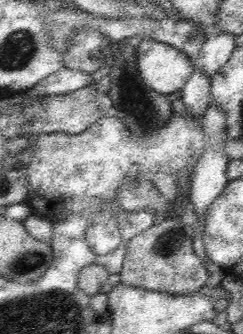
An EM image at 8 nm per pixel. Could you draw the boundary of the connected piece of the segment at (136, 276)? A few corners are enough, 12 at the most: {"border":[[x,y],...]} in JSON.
{"border":[[178,219],[126,244],[123,284],[194,295],[208,270]]}

